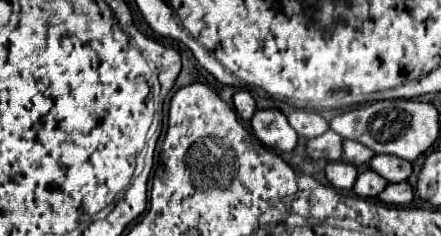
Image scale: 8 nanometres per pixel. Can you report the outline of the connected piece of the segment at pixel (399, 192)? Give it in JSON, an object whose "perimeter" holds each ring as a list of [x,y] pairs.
{"perimeter":[[[408,181],[392,183],[378,195],[378,199],[386,205],[410,205],[414,201],[414,197],[416,197],[416,193]]]}

